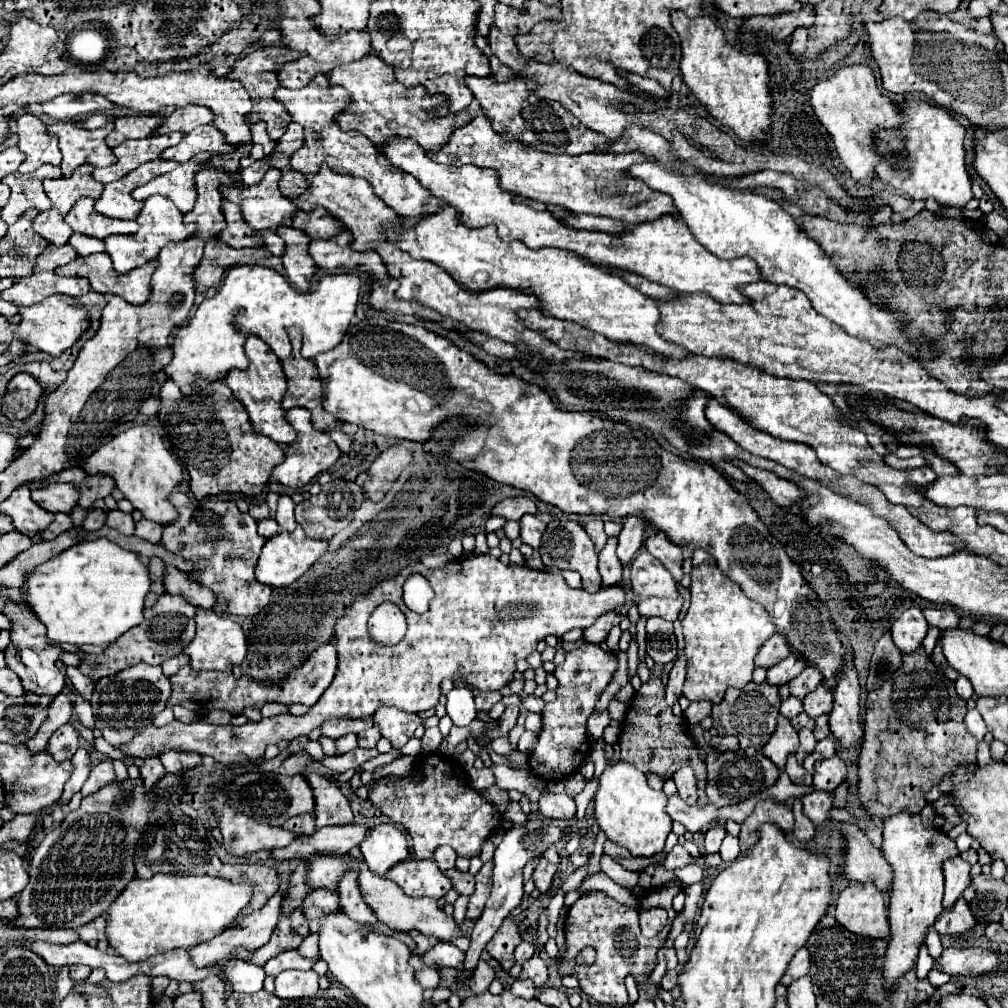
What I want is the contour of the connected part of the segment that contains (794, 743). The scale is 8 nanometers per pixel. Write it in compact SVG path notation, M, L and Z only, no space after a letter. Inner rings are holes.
M779 717L777 727L767 745L763 745L763 755L767 755L777 767L783 767L789 753L797 753L799 737L797 731L791 727L787 717Z

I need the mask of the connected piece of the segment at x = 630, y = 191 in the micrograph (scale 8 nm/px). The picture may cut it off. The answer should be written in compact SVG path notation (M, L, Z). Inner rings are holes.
M477 109L477 115L471 119L471 123L455 129L449 141L439 151L427 151L427 157L437 163L455 167L465 163L477 167L491 167L499 175L501 189L543 203L555 203L573 213L607 215L621 221L625 219L625 223L655 221L665 213L677 215L671 197L649 189L641 181L627 177L629 165L633 165L635 161L643 161L639 153L543 153L519 141L509 141L501 133L493 131L491 119L487 115L481 115L481 109Z

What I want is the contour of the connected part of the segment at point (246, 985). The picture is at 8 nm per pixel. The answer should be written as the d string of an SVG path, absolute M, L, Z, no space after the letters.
M231 961L225 967L223 979L229 979L235 991L253 995L253 993L263 989L265 973L259 965L253 965L249 961Z

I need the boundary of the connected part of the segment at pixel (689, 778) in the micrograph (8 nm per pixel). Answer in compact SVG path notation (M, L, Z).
M681 767L675 775L673 775L673 781L677 785L677 791L679 795L689 803L689 805L695 805L697 803L697 779L695 779L695 773L691 767Z

